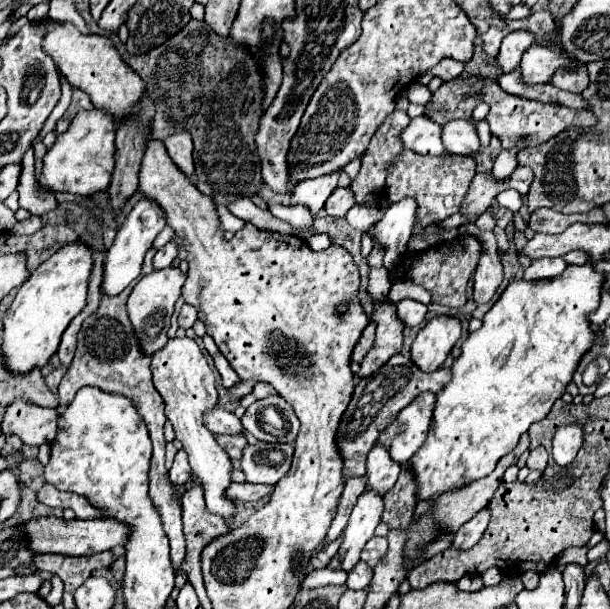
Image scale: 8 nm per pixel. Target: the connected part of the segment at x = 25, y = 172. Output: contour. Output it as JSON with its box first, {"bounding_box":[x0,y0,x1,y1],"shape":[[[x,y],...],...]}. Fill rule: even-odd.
{"bounding_box":[18,147,58,215],"shape":[[[31,147],[21,161],[22,177],[18,185],[20,193],[20,207],[28,209],[32,215],[46,215],[48,211],[56,209],[58,201],[52,193],[42,193],[36,187],[34,150]]]}

